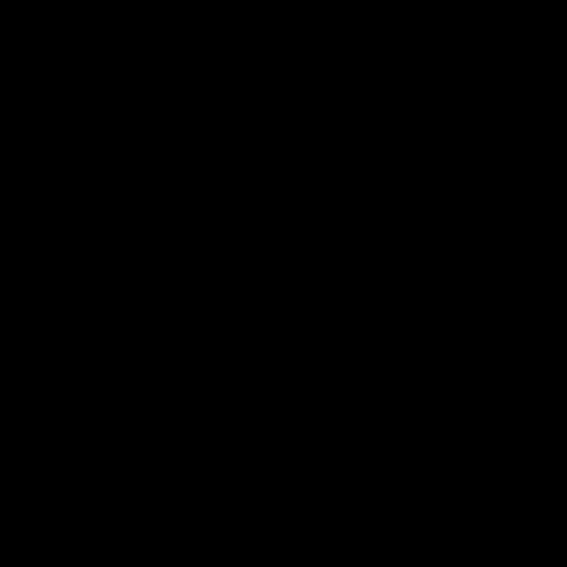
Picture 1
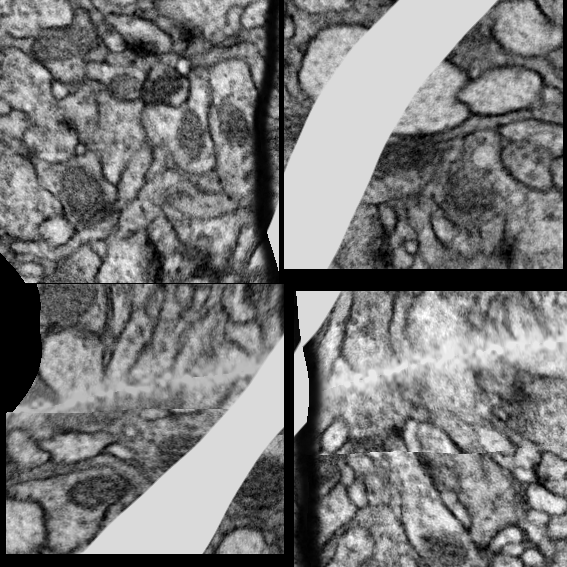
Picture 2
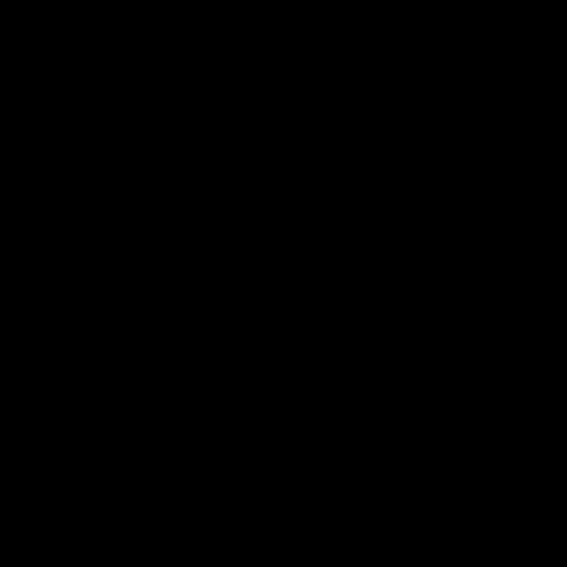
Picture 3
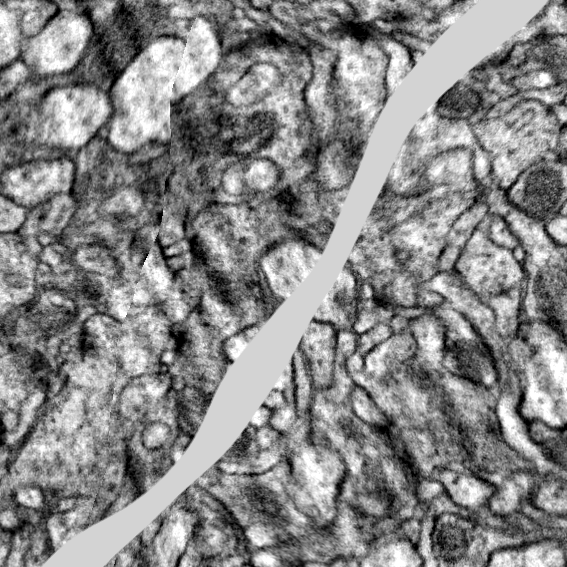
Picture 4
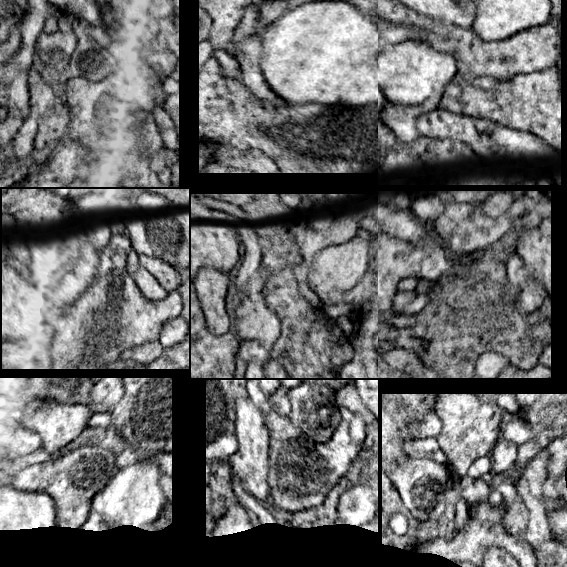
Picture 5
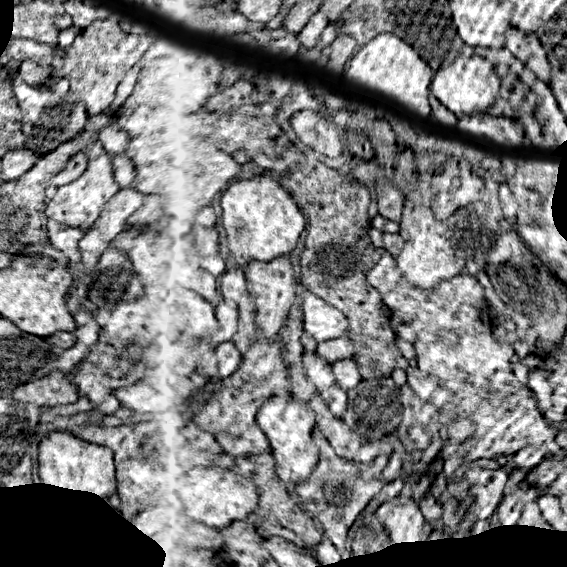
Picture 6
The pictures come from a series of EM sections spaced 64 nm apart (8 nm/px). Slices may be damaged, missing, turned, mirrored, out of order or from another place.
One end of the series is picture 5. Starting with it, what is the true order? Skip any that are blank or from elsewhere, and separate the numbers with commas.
5, 2, 4, 6

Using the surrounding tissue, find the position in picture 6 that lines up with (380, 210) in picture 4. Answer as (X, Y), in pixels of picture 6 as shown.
(205, 125)

